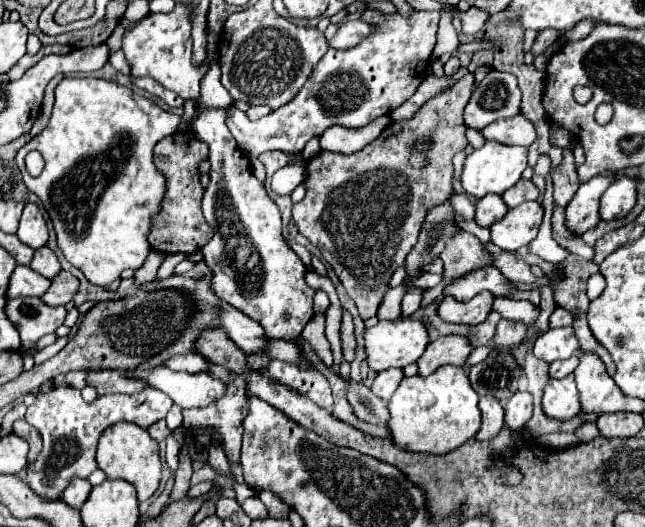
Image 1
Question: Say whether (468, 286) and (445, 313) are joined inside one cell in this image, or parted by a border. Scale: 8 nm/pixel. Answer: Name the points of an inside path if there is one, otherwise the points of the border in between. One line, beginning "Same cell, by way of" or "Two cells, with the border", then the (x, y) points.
Two cells, with the border (443, 297), (451, 296), (454, 300), (465, 302), (470, 301), (476, 294), (483, 291), (490, 291), (494, 297)

